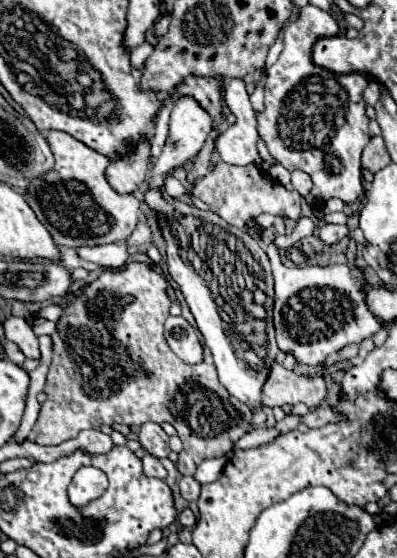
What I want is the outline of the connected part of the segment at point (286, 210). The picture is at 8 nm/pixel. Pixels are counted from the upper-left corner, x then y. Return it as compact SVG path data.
M225 162L213 164L213 170L191 188L191 204L199 210L215 212L231 226L243 228L245 222L253 218L253 214L269 212L275 216L285 216L297 220L301 216L301 196L295 190L285 190L279 182L265 176L255 164L249 166L231 166Z

